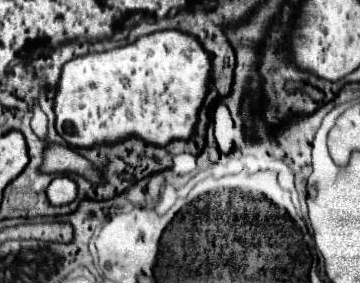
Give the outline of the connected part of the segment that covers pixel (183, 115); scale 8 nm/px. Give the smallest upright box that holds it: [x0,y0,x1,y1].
[54,31,210,149]

